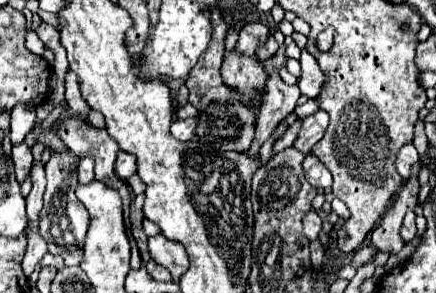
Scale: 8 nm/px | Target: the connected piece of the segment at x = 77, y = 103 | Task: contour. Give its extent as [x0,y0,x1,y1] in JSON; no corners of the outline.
[65,70,91,120]

